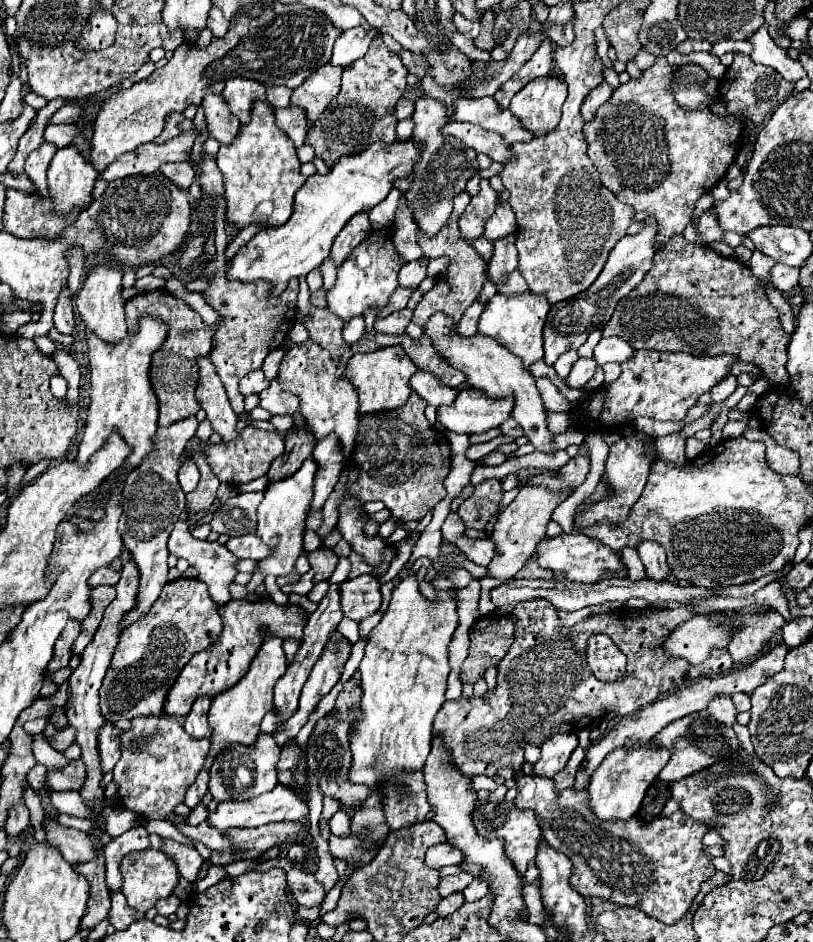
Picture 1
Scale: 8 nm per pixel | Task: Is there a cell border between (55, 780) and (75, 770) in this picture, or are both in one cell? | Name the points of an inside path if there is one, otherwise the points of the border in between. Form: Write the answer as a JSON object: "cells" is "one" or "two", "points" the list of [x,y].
{"cells":"one","points":[[65,779]]}

